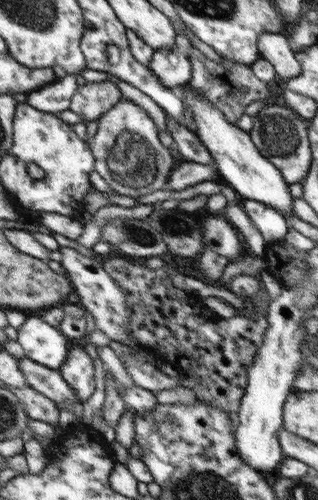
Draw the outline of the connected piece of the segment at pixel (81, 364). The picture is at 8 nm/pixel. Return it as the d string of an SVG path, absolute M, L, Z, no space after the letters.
M70 346L67 360L61 365L61 371L73 392L82 403L86 403L94 389L94 362L82 346Z

